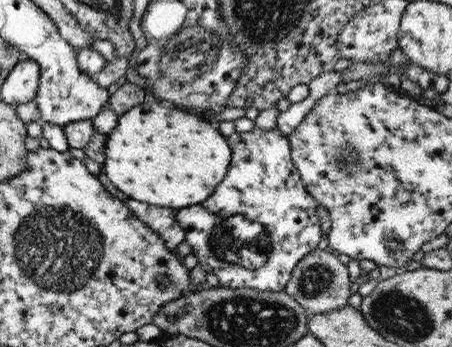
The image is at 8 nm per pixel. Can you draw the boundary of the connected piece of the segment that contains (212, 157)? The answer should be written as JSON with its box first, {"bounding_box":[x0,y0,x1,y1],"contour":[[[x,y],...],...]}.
{"bounding_box":[102,103,230,209],"contour":[[[143,103],[141,105],[135,105],[131,107],[127,112],[118,116],[116,124],[112,130],[106,135],[104,143],[104,161],[102,162],[102,168],[109,181],[115,188],[119,189],[121,193],[125,193],[127,197],[131,199],[137,199],[141,203],[149,203],[149,205],[157,207],[169,207],[169,209],[181,209],[181,207],[192,206],[201,203],[204,199],[207,199],[211,193],[213,193],[214,187],[223,179],[226,174],[228,165],[230,163],[230,149],[229,145],[225,143],[226,137],[219,133],[219,131],[213,129],[208,121],[201,121],[201,117],[197,119],[195,115],[189,115],[189,113],[183,113],[183,111],[177,111],[177,109],[167,109],[167,107],[161,107],[157,103]]]}

